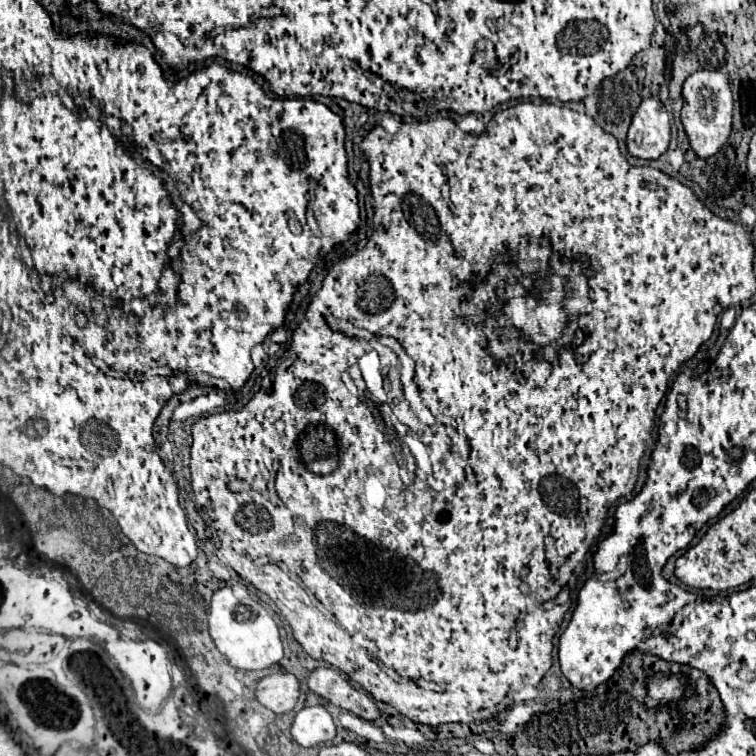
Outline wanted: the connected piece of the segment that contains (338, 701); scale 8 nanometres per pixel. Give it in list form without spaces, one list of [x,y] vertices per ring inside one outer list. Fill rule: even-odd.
[[[314,669],[308,679],[308,687],[316,695],[328,699],[332,705],[342,707],[366,721],[376,721],[380,717],[376,701],[368,693],[352,687],[350,681],[346,681],[346,677],[336,669]]]

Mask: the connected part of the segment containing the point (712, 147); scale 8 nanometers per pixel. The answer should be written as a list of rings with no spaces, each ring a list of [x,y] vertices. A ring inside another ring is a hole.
[[[696,71],[684,81],[684,107],[682,107],[682,125],[688,135],[688,141],[698,157],[712,157],[730,137],[733,119],[733,96],[728,75],[722,71]]]

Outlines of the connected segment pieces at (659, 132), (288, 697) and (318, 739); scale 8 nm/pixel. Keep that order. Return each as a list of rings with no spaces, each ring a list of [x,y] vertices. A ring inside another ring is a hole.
[[[648,97],[636,109],[628,129],[628,151],[640,159],[658,159],[670,143],[670,117],[658,97]]]
[[[288,671],[272,673],[260,679],[256,687],[256,697],[264,707],[272,709],[276,715],[288,713],[294,709],[300,697],[300,681]]]
[[[304,707],[296,713],[292,723],[292,737],[302,747],[316,747],[318,743],[326,743],[336,737],[336,723],[326,707]]]

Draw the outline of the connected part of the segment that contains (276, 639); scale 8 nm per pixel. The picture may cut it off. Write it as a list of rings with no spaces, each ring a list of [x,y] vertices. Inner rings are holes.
[[[230,587],[218,589],[212,595],[208,613],[208,631],[218,647],[218,651],[228,659],[232,667],[238,669],[266,669],[284,657],[280,631],[272,615],[252,597],[240,601]]]

